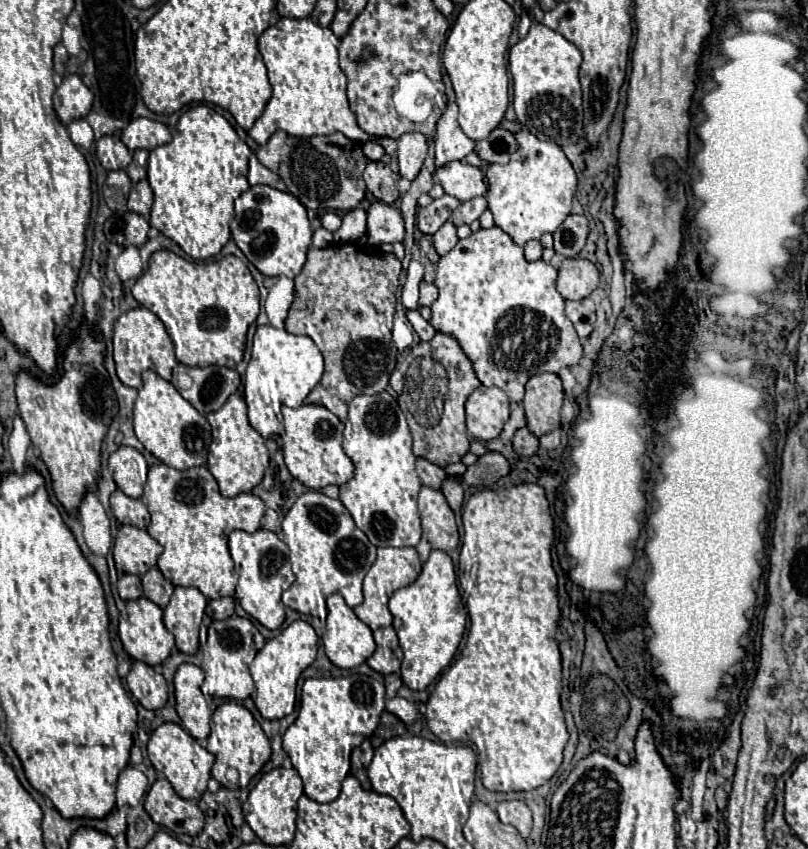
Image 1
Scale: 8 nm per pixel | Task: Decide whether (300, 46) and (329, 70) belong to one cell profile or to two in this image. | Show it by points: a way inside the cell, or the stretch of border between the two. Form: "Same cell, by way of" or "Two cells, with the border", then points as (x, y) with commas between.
Same cell, by way of (323, 59), (332, 68)

